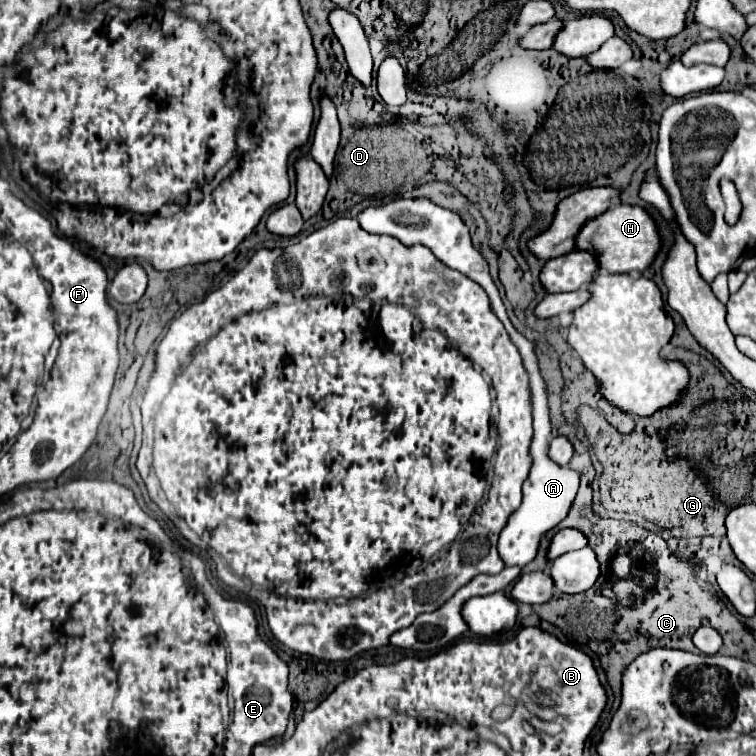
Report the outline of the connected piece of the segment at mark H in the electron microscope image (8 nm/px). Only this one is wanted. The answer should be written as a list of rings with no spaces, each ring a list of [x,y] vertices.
[[[613,205],[609,211],[585,223],[577,235],[577,249],[585,249],[599,255],[601,269],[609,273],[641,273],[651,267],[661,251],[661,235],[655,219],[639,205]]]

